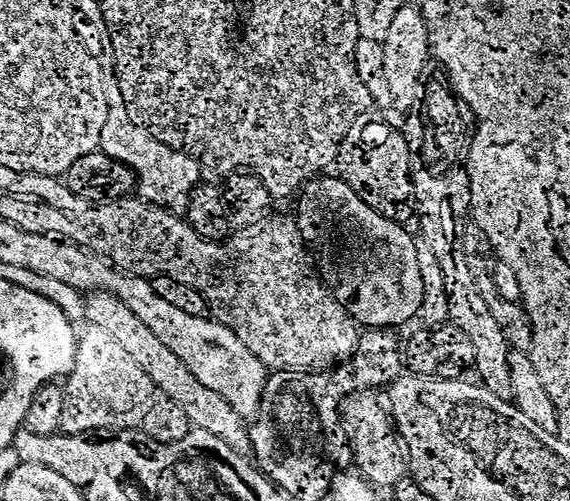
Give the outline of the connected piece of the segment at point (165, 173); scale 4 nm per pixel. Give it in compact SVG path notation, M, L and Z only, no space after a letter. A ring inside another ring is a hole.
M109 89L106 104L108 111L106 125L102 127L99 153L121 162L136 175L139 201L149 202L151 206L168 210L177 216L187 215L190 196L202 182L200 163L181 150L171 150L166 144L154 140L154 136L150 136L145 130L138 128L138 124L130 120L130 112L126 112L126 104L119 90Z

